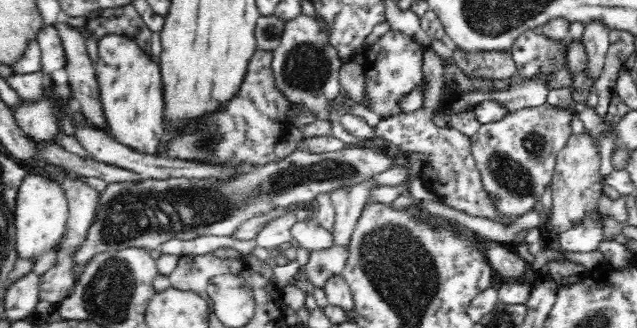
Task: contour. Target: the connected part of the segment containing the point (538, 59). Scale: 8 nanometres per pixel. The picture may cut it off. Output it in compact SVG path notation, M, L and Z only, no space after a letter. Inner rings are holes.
M539 27L523 32L509 50L510 57L516 66L517 79L541 80L546 91L550 89L569 89L573 85L576 71L569 66L570 45L563 39L545 37Z

